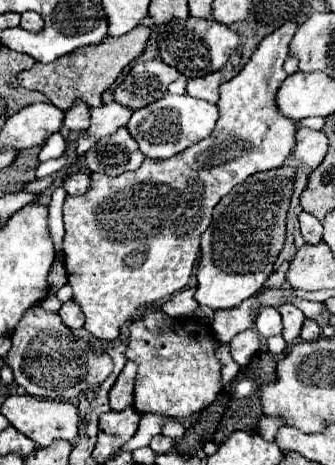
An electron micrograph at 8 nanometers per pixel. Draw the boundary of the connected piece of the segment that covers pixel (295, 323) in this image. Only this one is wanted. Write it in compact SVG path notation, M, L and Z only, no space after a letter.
M290 303L280 305L278 311L280 311L280 315L282 315L282 323L284 323L282 337L284 337L284 341L286 341L288 345L292 345L292 343L298 339L298 335L300 335L300 327L302 327L302 323L304 323L306 317L304 317L304 313L302 313L300 309L296 309L296 307L290 305Z

